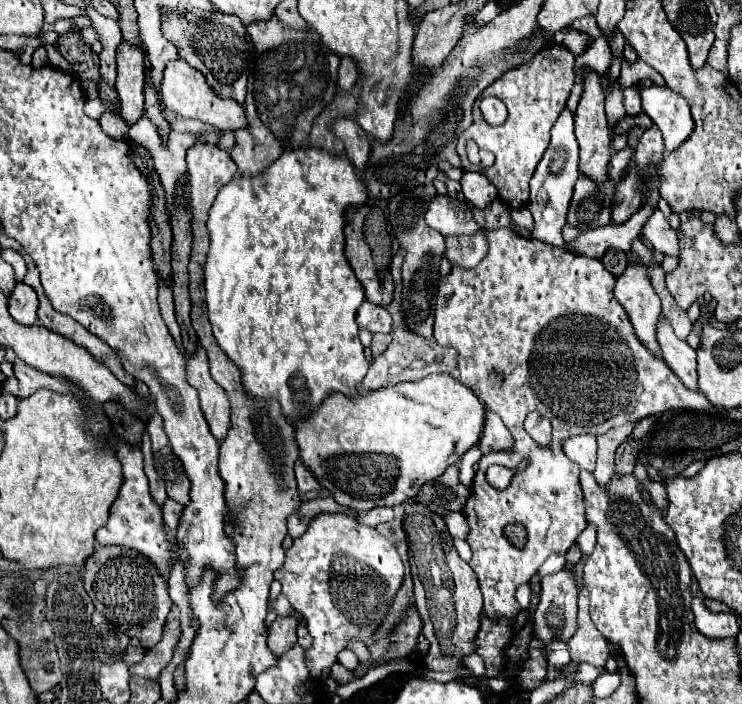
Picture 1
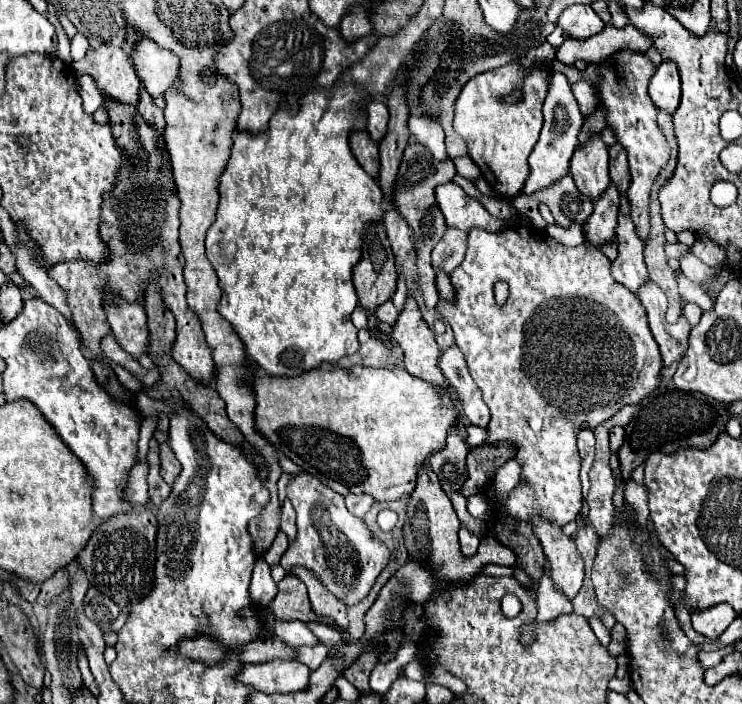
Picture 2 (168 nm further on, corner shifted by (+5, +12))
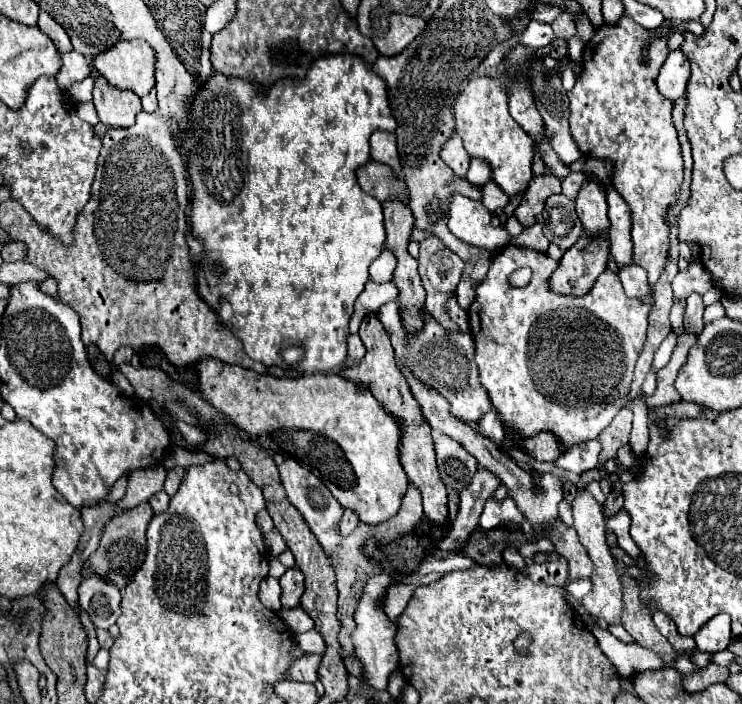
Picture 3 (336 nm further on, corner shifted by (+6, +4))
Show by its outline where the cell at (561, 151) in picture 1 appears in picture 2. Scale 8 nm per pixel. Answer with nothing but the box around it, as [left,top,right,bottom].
[523,74,583,196]

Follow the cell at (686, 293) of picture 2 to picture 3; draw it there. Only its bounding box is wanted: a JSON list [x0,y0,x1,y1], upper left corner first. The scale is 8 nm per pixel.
[704,302,724,324]

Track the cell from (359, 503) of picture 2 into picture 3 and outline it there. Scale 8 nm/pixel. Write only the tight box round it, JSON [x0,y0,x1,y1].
[340,510,358,536]

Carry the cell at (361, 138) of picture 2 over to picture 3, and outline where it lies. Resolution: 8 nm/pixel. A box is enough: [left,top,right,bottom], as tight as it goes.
[358,160,408,202]

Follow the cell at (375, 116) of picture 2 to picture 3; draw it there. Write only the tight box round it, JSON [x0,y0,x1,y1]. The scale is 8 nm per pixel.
[370,132,400,172]

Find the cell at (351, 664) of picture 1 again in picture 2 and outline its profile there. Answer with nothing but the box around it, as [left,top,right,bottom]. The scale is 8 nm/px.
[309,622,343,648]

